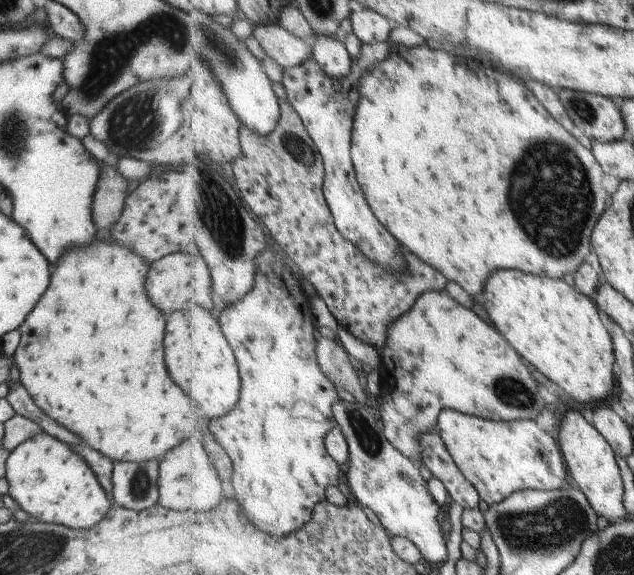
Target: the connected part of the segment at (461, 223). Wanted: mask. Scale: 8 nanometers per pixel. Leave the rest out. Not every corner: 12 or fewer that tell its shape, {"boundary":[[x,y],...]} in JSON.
{"boundary":[[429,45],[360,82],[359,183],[471,295],[575,273],[612,195],[525,85]]}

